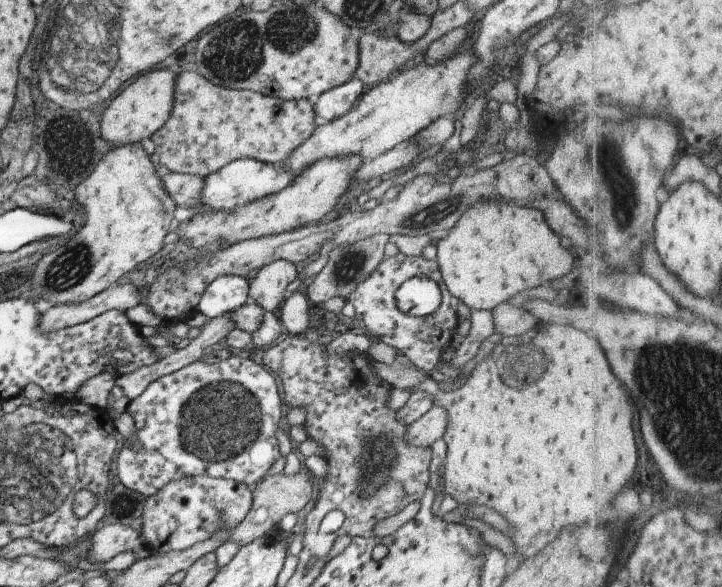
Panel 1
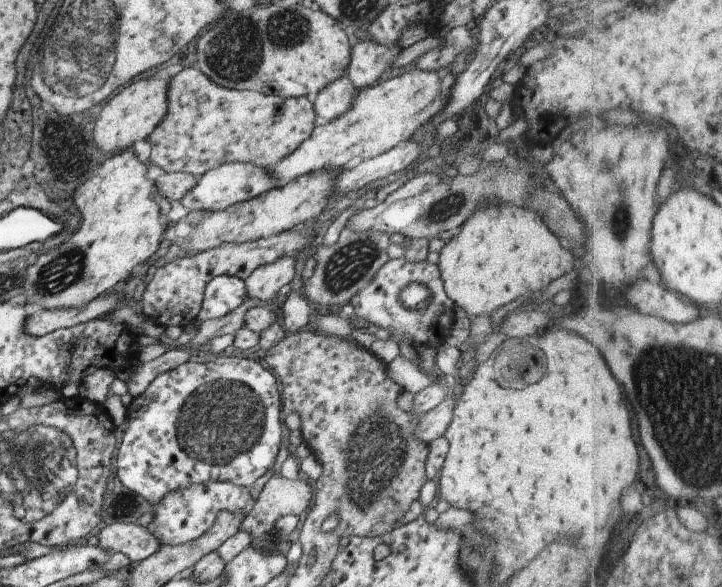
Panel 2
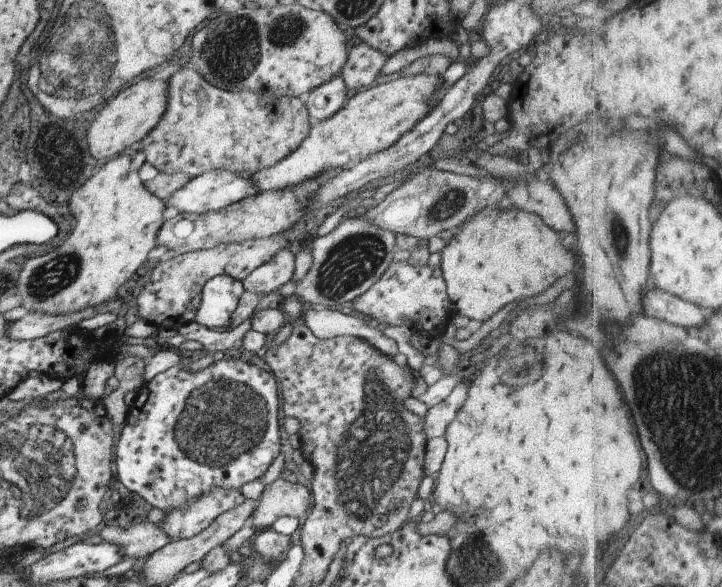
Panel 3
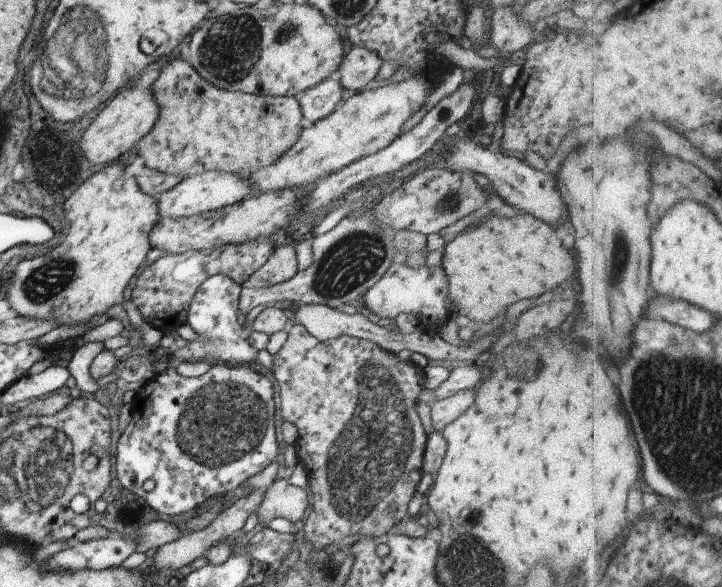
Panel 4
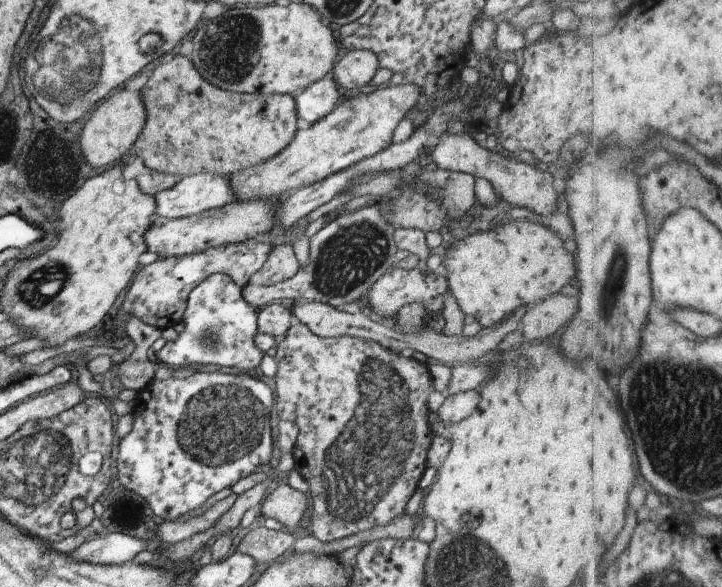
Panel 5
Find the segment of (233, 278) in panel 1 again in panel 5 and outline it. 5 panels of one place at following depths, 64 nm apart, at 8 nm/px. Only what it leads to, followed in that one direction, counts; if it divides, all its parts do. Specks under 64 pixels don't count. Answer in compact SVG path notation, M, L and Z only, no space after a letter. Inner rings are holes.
M214 273L203 280L190 293L183 316L185 330L178 335L176 342L168 341L156 356L164 366L175 368L198 367L202 370L230 370L247 373L254 368L259 372L259 364L264 353L256 348L255 336L258 334L256 309L247 303L239 287L227 274Z

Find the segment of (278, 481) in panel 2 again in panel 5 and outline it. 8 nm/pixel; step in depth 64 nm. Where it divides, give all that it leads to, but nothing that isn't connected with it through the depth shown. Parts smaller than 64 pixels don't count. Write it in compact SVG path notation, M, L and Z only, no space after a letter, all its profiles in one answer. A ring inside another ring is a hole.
M282 483L273 492L268 492L260 504L259 513L266 518L275 517L287 530L296 533L302 514L309 508L307 493Z

